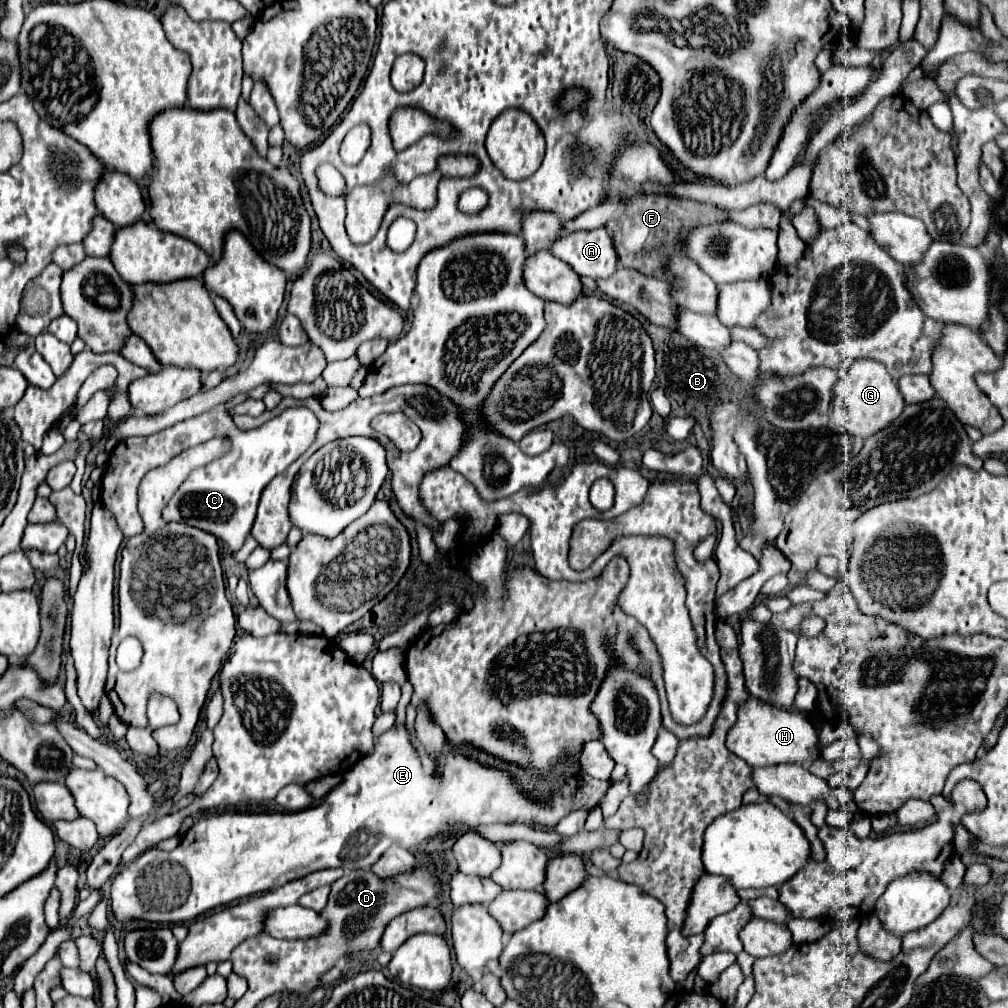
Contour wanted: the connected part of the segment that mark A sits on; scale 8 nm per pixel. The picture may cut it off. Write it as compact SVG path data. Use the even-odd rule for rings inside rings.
M604 227L592 231L574 231L564 235L564 239L556 239L554 255L570 267L578 275L586 275L592 279L604 279L616 271L616 251L612 247L612 237Z

